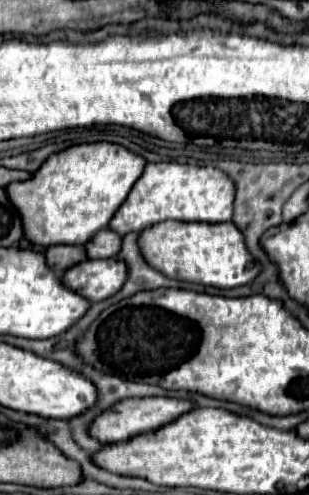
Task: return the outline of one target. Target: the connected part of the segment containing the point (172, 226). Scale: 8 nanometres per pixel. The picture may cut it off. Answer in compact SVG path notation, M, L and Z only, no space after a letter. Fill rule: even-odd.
M163 221L151 225L139 233L141 257L145 263L165 273L171 279L231 289L253 281L259 273L253 257L245 247L241 231L233 223L181 223L181 221Z

